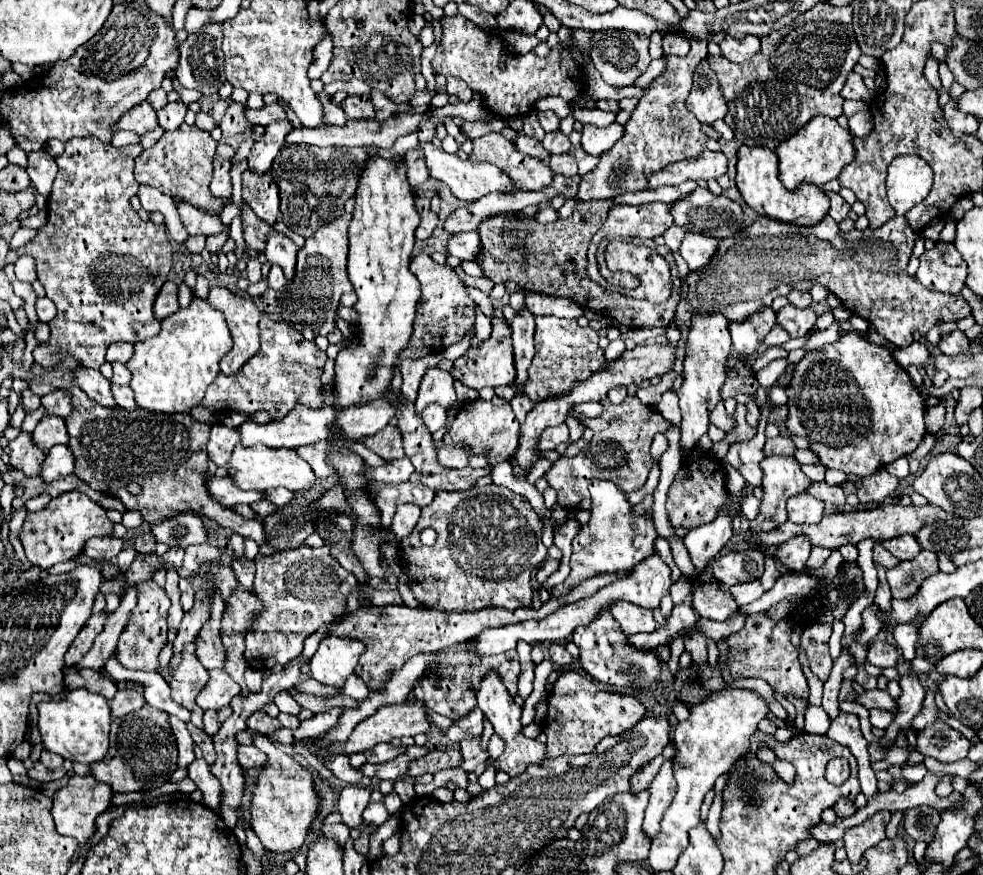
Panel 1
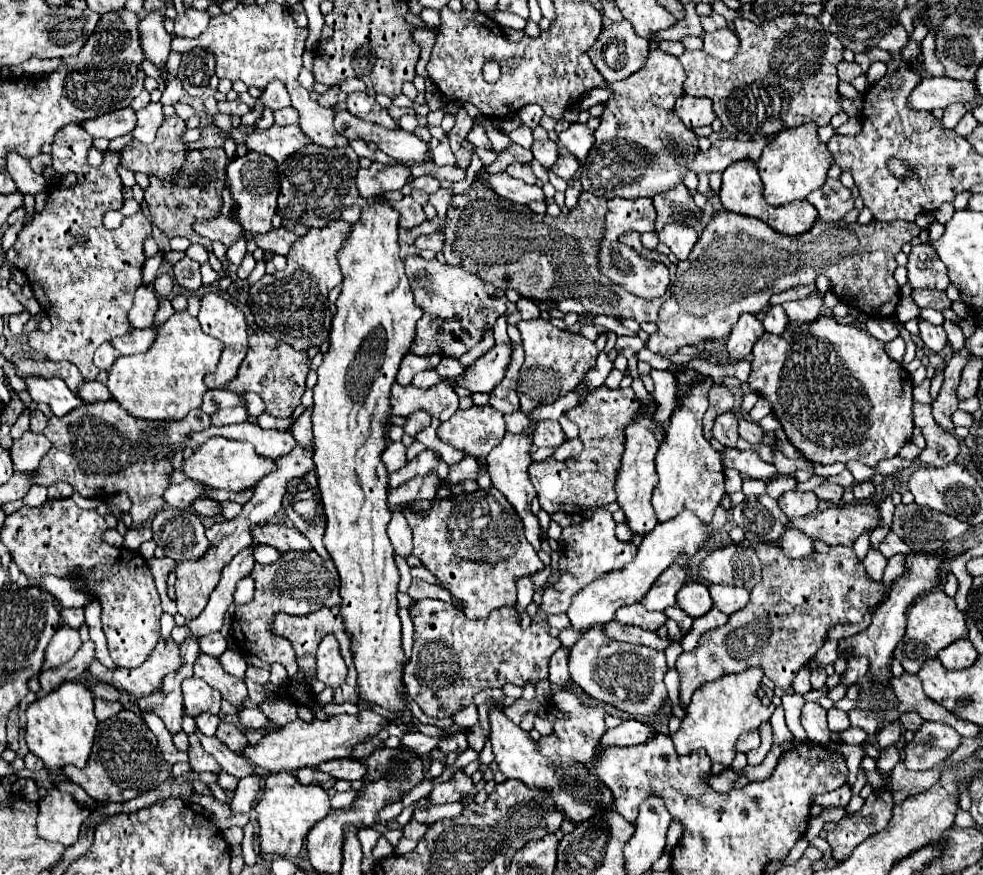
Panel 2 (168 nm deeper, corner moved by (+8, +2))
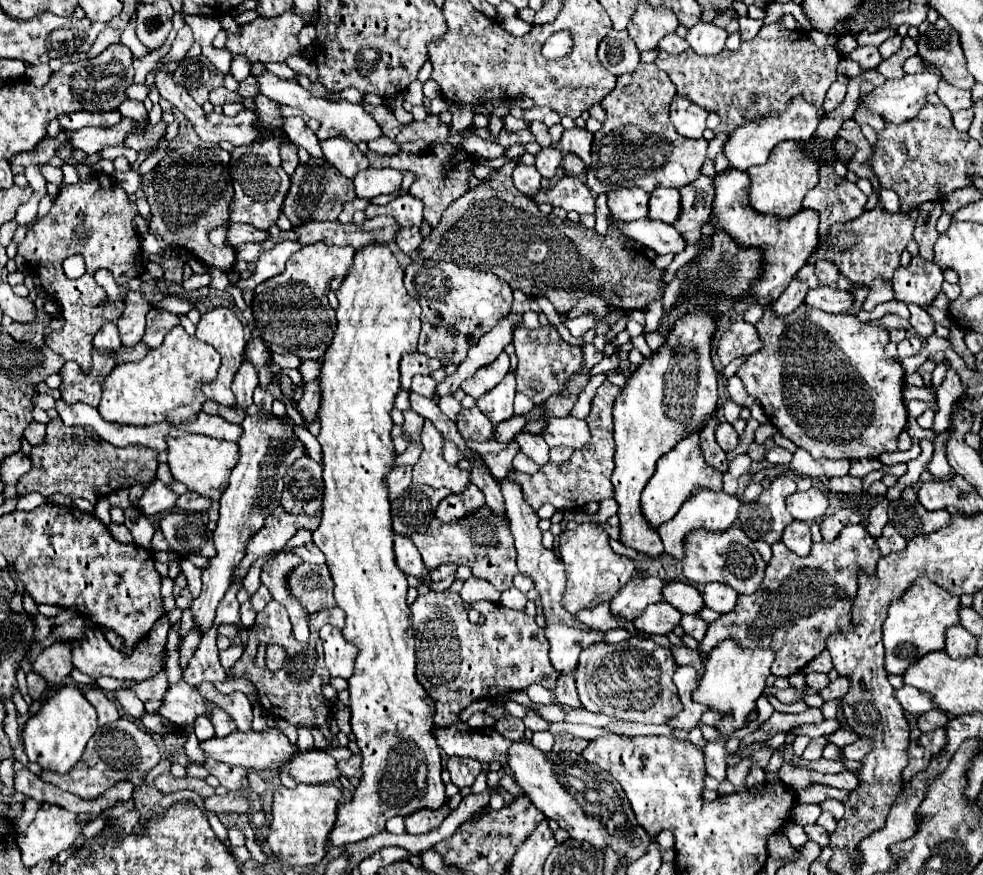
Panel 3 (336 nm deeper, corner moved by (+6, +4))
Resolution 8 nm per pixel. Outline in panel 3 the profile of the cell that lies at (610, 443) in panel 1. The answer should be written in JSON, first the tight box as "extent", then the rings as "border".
{"extent":[517,382,621,512],"border":[[[603,382],[597,388],[597,394],[591,402],[591,412],[585,418],[591,430],[591,440],[581,448],[575,450],[573,456],[557,466],[557,464],[543,464],[537,474],[517,474],[517,482],[521,484],[525,500],[539,510],[543,504],[553,504],[555,510],[567,512],[567,510],[579,510],[585,508],[589,502],[603,502],[607,498],[613,498],[613,484],[611,484],[611,474],[613,474],[613,454],[615,454],[615,440],[613,440],[613,404],[615,398],[619,396],[621,388]]]}

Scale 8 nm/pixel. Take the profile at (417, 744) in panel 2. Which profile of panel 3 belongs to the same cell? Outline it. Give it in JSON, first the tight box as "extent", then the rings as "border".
{"extent":[435,722,511,764],"border":[[[457,722],[447,728],[435,726],[435,740],[447,756],[471,756],[479,762],[499,760],[501,764],[507,764],[507,748],[511,746],[495,730],[479,732],[467,722]]]}

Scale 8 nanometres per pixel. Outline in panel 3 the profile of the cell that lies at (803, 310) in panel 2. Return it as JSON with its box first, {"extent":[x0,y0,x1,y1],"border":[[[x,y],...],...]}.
{"extent":[803,286,853,314],"border":[[[819,286],[819,288],[807,292],[803,304],[811,306],[811,308],[819,308],[823,312],[839,314],[853,306],[853,296],[849,292],[841,292],[833,286]]]}

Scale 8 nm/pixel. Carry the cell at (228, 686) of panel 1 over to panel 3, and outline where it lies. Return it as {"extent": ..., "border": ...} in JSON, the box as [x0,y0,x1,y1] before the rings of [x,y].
{"extent":[159,680,209,726],"border":[[[181,680],[179,684],[173,684],[167,690],[159,714],[175,726],[193,726],[195,718],[205,714],[207,708],[209,702],[201,696],[201,692],[195,686]]]}

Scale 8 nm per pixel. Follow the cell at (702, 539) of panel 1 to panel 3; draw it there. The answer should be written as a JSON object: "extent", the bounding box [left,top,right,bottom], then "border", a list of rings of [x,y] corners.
{"extent":[609,576,665,622],"border":[[[651,576],[651,580],[643,580],[643,584],[635,584],[635,578],[631,578],[609,602],[611,610],[631,622],[649,604],[663,600],[663,588],[665,582],[659,576]]]}

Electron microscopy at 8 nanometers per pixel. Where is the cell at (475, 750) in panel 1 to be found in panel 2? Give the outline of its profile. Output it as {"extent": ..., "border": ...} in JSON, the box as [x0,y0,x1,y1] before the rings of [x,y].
{"extent":[429,772,473,806],"border":[[[457,772],[449,782],[435,784],[429,792],[429,806],[445,804],[445,802],[461,802],[467,794],[471,794],[473,782],[463,772]]]}

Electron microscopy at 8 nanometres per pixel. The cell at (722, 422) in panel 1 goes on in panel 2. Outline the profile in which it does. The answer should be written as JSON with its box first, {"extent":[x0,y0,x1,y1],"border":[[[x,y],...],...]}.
{"extent":[713,412,739,448],"border":[[[725,412],[715,420],[713,438],[717,442],[721,442],[723,446],[727,446],[727,448],[737,444],[737,438],[739,438],[739,434],[737,434],[737,416],[733,412]]]}

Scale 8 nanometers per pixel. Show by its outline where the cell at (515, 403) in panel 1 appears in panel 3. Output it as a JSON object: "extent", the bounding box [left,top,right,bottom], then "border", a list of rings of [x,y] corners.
{"extent":[513,432,549,464],"border":[[[517,432],[515,438],[513,438],[521,452],[527,454],[529,458],[533,458],[537,464],[545,464],[549,460],[549,446],[545,444],[545,440],[539,436],[539,434],[529,434],[529,432]]]}

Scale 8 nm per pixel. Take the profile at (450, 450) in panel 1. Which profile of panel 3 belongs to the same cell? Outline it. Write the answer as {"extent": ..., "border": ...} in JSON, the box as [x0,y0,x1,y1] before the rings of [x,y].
{"extent":[387,466,411,500],"border":[[[399,466],[393,468],[391,476],[387,476],[387,486],[389,486],[389,500],[395,500],[397,496],[401,496],[401,492],[405,488],[411,486],[411,466]]]}

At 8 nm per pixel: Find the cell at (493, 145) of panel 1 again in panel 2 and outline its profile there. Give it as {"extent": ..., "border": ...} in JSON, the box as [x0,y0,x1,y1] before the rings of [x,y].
{"extent":[507,164,537,184],"border":[[[511,164],[507,168],[507,174],[513,176],[513,178],[517,178],[517,180],[523,180],[527,184],[535,184],[537,182],[537,178],[535,178],[535,174],[533,174],[533,170],[531,170],[529,164]]]}

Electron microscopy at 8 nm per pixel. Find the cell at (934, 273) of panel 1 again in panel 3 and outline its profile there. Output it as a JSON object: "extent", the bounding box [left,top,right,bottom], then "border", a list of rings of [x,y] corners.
{"extent":[893,254,943,306],"border":[[[919,254],[911,258],[909,268],[897,268],[893,276],[895,298],[905,304],[929,306],[943,286],[943,270]]]}

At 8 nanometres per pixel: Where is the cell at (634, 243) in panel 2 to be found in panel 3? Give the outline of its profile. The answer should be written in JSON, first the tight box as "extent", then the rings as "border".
{"extent":[421,160,663,314],"border":[[[511,160],[505,166],[497,168],[491,176],[481,180],[479,186],[471,188],[465,196],[451,202],[445,210],[439,226],[427,236],[421,252],[423,258],[445,260],[453,264],[461,264],[465,268],[479,268],[483,272],[491,272],[505,280],[513,290],[523,290],[527,296],[545,296],[553,302],[559,314],[569,314],[577,300],[589,296],[595,288],[601,288],[603,300],[617,310],[645,310],[649,304],[663,298],[663,268],[657,268],[653,260],[649,260],[643,252],[635,252],[627,246],[631,242],[617,226],[609,226],[607,234],[601,236],[597,230],[585,228],[581,222],[561,220],[555,214],[543,214],[533,202],[521,194],[513,182],[511,172],[519,164],[519,160]]]}

